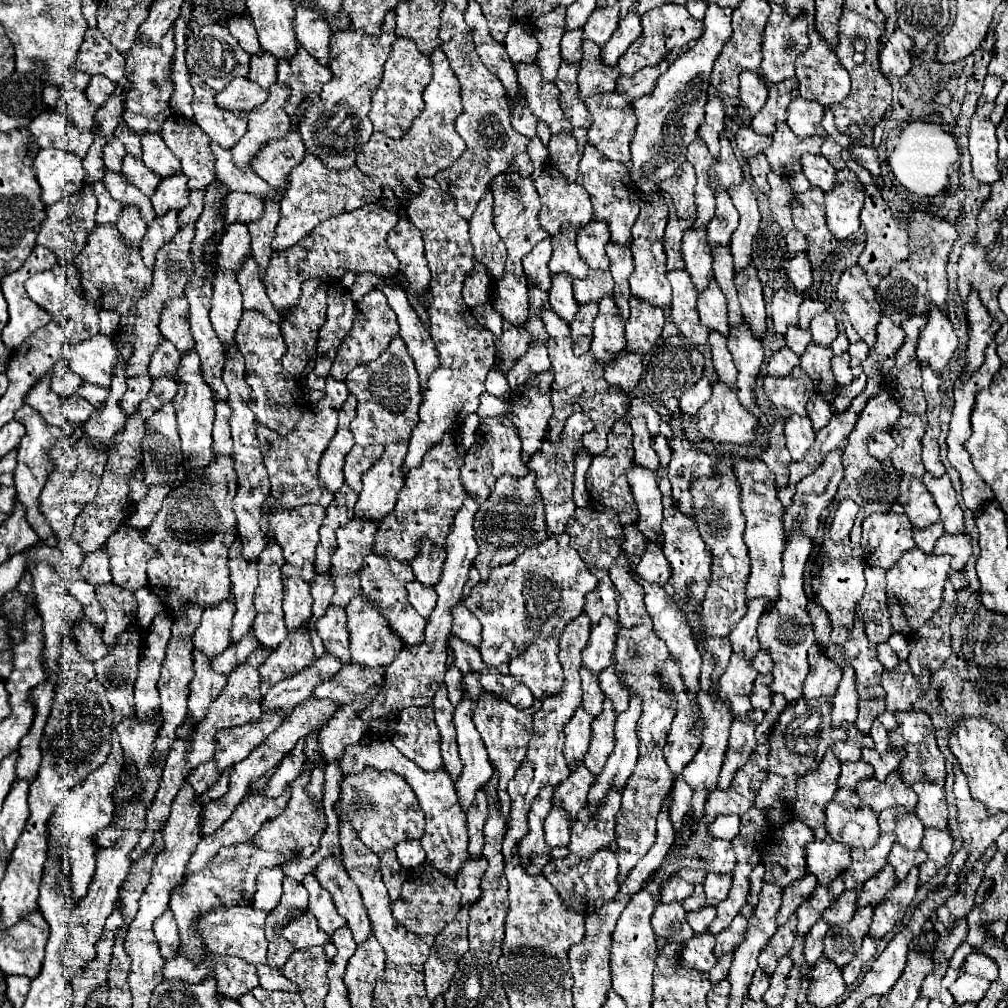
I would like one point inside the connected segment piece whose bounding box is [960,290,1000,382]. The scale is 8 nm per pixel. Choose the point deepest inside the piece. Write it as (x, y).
(982, 328)

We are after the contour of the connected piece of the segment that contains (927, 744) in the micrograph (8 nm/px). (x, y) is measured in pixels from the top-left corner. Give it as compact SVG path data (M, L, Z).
M910 710L898 718L898 728L890 732L890 748L904 748L906 750L906 756L902 758L902 764L900 764L900 772L902 772L902 778L908 786L912 786L922 776L928 776L930 780L938 780L938 778L944 780L946 778L944 754L936 746L934 726L932 726L930 716L924 710Z

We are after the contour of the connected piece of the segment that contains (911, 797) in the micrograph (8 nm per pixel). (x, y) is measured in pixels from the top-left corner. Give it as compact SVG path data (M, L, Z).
M898 770L889 774L884 782L878 782L876 778L864 778L856 786L858 796L872 806L874 812L882 812L892 806L906 806L908 810L916 808L918 796L912 788L908 788L902 778L898 778Z

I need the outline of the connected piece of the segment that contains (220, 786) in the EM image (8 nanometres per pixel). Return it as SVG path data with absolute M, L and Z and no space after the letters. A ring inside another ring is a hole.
M226 770L226 772L220 776L220 780L216 782L216 786L210 790L210 794L208 794L208 800L220 798L222 794L226 794L226 792L228 792L228 776L230 776L230 770Z

